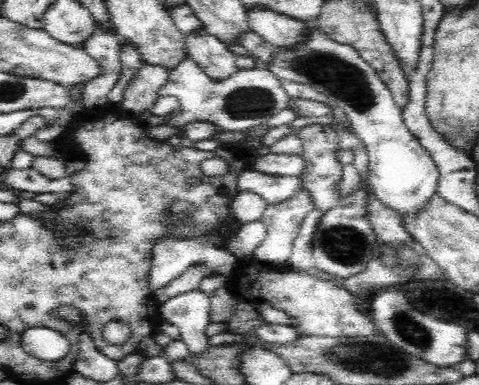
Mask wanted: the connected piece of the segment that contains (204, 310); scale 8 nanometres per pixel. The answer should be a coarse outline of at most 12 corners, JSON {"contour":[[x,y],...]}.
{"contour":[[199,287],[159,305],[192,353],[209,346],[211,294]]}

